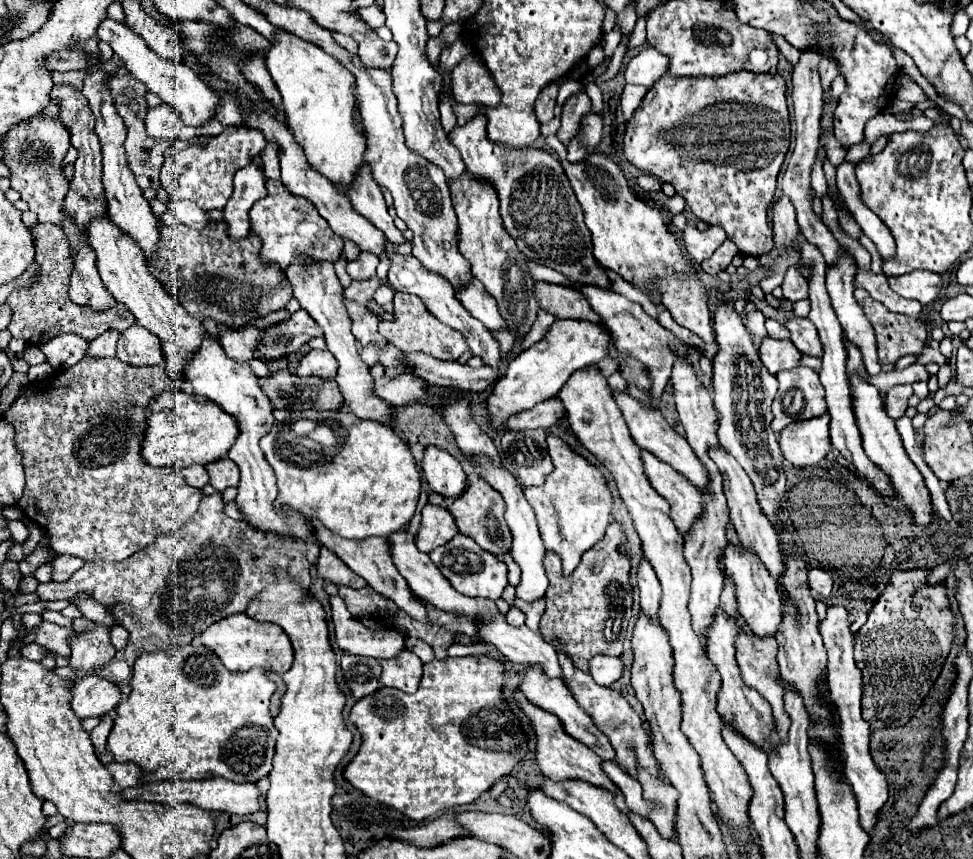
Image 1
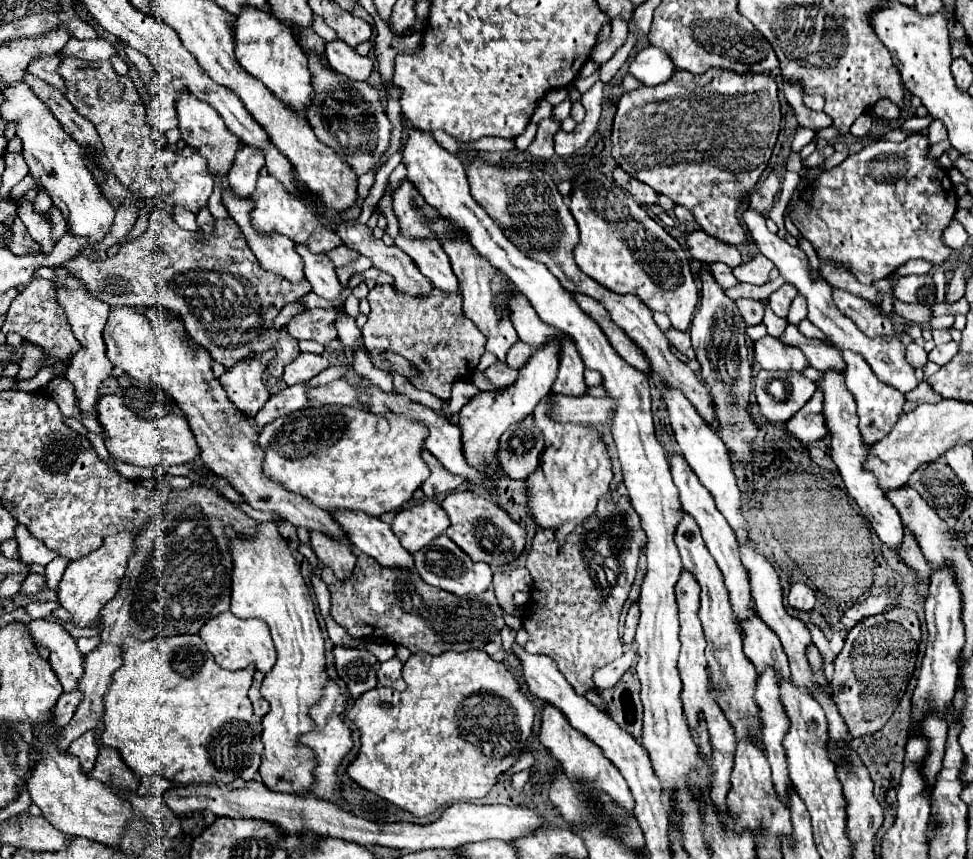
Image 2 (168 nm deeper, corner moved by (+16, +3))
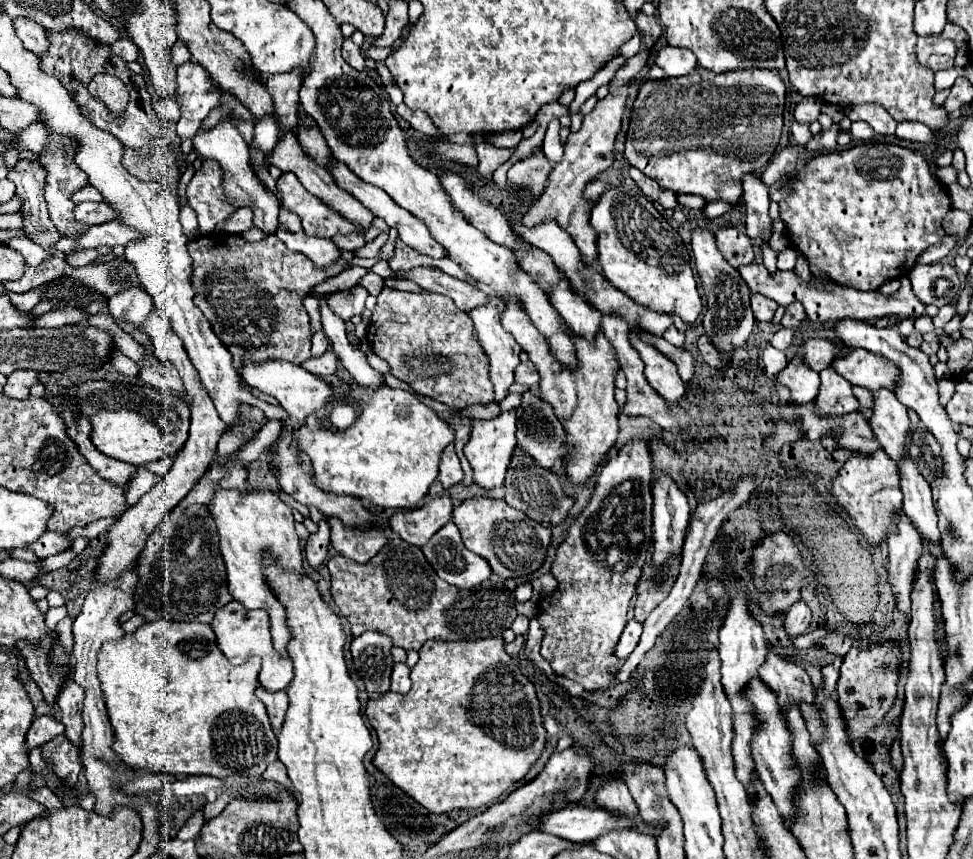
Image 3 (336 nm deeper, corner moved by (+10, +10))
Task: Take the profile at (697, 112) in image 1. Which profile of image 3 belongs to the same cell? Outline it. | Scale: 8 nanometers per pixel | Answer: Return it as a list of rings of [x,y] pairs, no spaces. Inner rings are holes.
[[[698,68],[698,70],[694,70],[694,74],[680,76],[680,78],[648,80],[642,84],[638,98],[634,102],[632,120],[630,120],[630,128],[626,134],[626,160],[634,168],[644,172],[646,176],[654,178],[660,186],[666,186],[666,188],[674,190],[676,194],[698,194],[698,196],[704,196],[708,202],[726,200],[730,204],[736,204],[742,196],[742,176],[748,172],[760,174],[766,168],[766,164],[770,162],[772,154],[776,152],[780,130],[782,130],[782,112],[784,112],[784,82],[778,76],[778,72],[770,72],[770,70],[740,70],[734,74],[714,74],[712,70]]]

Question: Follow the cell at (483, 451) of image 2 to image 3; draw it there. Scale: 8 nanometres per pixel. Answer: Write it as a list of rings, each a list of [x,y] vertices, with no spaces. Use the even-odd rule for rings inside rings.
[[[514,410],[502,412],[494,420],[474,420],[470,442],[464,446],[464,454],[474,472],[474,484],[478,484],[484,490],[492,490],[504,482],[508,464],[510,464],[510,454],[514,452],[514,446],[516,446],[514,432],[516,432],[516,412]]]

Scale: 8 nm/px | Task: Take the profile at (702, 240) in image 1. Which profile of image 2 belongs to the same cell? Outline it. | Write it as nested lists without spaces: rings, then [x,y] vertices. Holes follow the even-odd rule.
[[[702,229],[686,233],[686,249],[692,255],[692,259],[700,263],[722,261],[730,267],[736,267],[742,263],[742,253],[738,247],[724,245],[722,241],[716,241],[712,235],[704,233]]]

